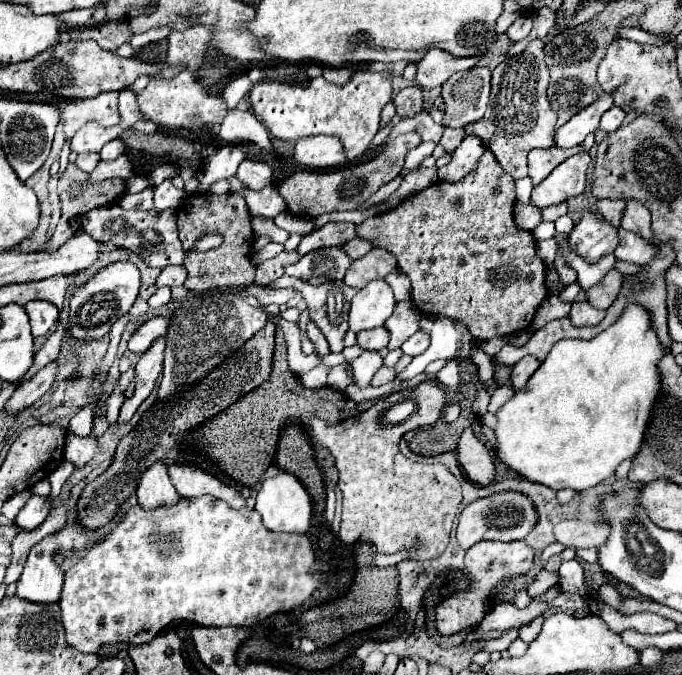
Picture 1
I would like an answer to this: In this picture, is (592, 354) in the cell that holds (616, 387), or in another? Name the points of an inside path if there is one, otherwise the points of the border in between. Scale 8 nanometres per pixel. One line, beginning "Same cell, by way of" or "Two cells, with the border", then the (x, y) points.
Same cell, by way of (614, 373)

